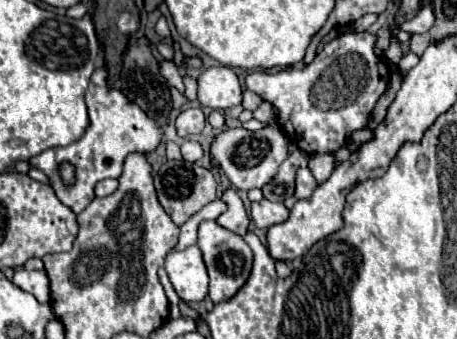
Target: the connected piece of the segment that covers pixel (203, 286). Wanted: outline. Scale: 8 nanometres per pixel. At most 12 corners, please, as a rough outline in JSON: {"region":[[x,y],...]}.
{"region":[[199,246],[171,250],[165,270],[181,300],[201,302],[209,278]]}

